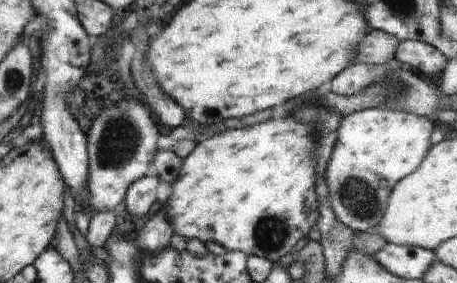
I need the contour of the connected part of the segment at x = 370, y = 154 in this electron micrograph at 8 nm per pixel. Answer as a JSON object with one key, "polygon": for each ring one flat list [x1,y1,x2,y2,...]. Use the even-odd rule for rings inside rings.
{"polygon":[[370,108,343,117,337,143,325,169,329,205,353,232,368,232,387,212,387,197,406,176,416,172,431,147,433,123,420,114]]}

